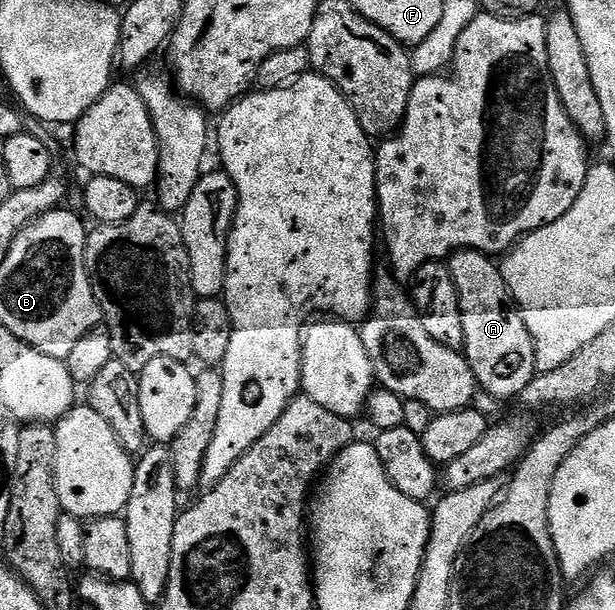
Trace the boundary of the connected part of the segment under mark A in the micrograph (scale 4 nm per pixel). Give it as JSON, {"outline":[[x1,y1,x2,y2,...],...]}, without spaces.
{"outline":[[457,251,450,256,449,266,453,285,457,285,461,325,465,325,461,350,473,369,476,384,493,397,514,400,537,374,535,342,505,285,500,264,482,251]]}

